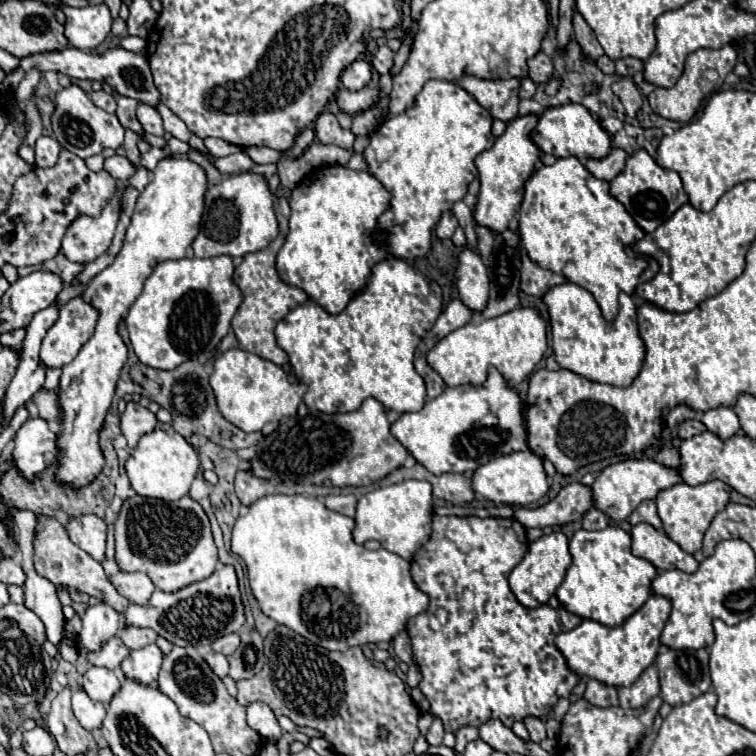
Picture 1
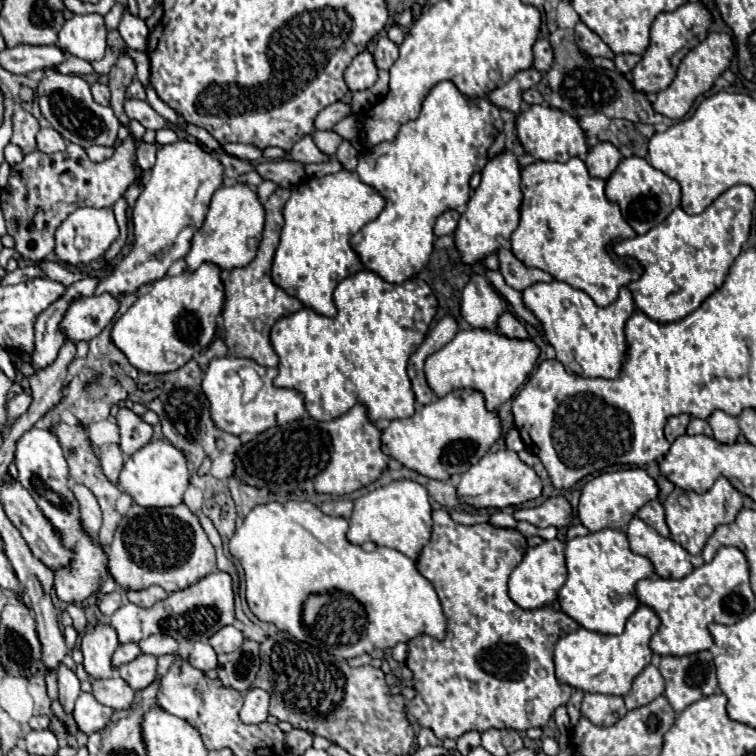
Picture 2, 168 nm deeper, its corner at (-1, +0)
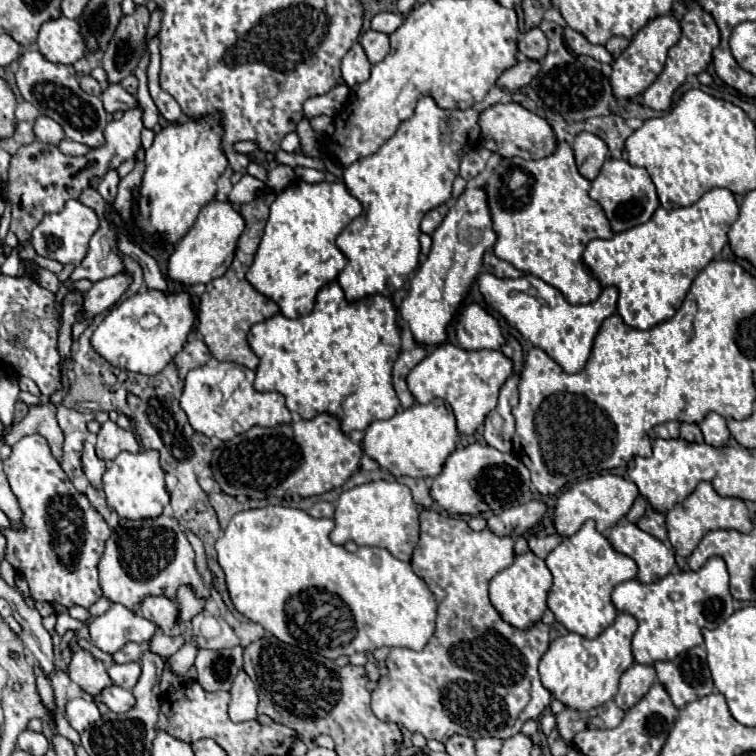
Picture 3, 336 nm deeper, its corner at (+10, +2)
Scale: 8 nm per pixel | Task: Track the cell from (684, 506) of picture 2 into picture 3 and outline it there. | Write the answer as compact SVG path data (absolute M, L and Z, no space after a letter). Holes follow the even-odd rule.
M701 482L687 500L673 506L667 512L665 524L667 524L667 536L669 536L671 546L675 548L675 552L679 556L685 556L685 558L691 556L691 552L695 550L699 540L709 530L719 530L719 528L733 528L739 532L751 530L751 520L749 520L749 512L747 512L745 502L739 498L723 498L721 494L717 494L717 490L713 488L711 482Z

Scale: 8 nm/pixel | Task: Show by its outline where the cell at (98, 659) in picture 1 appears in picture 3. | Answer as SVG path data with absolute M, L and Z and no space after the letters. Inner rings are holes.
M129 642L129 644L125 644L121 650L117 650L117 654L113 654L113 660L119 662L119 664L123 664L123 662L133 662L133 660L139 660L141 652L143 652L143 648L141 648L139 644Z

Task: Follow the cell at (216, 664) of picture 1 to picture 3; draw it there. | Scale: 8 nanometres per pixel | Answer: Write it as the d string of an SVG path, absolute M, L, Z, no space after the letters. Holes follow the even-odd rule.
M185 642L185 644L167 660L167 664L173 668L173 672L185 674L185 672L195 664L197 650L199 650L199 648L195 646L195 642Z

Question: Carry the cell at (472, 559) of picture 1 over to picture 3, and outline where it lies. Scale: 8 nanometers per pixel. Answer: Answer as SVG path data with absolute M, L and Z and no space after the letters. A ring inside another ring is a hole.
M423 510L421 516L419 516L419 520L421 520L421 538L419 538L419 542L417 542L417 546L415 546L415 552L413 552L413 558L411 558L411 566L413 566L413 572L415 572L421 580L425 580L425 584L429 586L429 590L435 594L435 600L437 600L437 630L435 630L435 634L433 634L433 638L429 640L429 644L427 644L421 652L413 652L413 650L409 650L409 648L391 648L391 654L387 656L387 670L389 670L389 672L387 672L387 676L381 676L377 688L373 690L373 696L371 696L373 714L375 714L377 718L381 718L381 720L387 720L387 722L395 722L395 724L399 724L399 726L405 726L409 732L419 732L419 734L423 734L427 740L433 738L433 740L445 742L445 740L447 740L449 736L453 736L453 734L469 736L469 738L473 738L473 740L485 738L485 736L509 738L509 736L515 734L515 732L511 732L513 726L515 726L515 720L517 720L519 714L527 708L527 704L529 704L529 700L531 700L531 696L529 696L529 692L531 692L531 680L537 678L537 674L539 674L539 672L537 672L537 666L539 666L541 656L545 654L545 650L549 648L549 642L551 642L559 632L561 632L561 636L567 634L567 628L565 628L565 626L559 628L557 622L553 622L551 626L547 626L547 624L543 624L543 622L539 620L539 622L535 622L531 628L519 630L519 628L507 624L507 622L501 618L501 614L495 610L495 606L491 604L489 592L487 592L491 578L493 578L497 572L501 572L501 570L505 570L507 566L511 566L511 564L513 564L513 558L515 558L513 538L511 538L511 536L497 536L497 534L493 534L489 528L485 528L485 530L481 530L481 532L475 532L475 530L469 528L469 524L467 524L465 520L453 518L453 516L443 516L443 514L435 512L435 510Z

